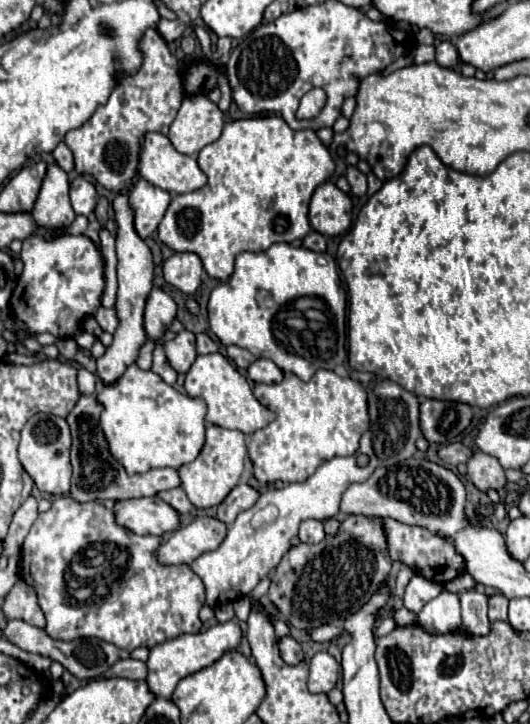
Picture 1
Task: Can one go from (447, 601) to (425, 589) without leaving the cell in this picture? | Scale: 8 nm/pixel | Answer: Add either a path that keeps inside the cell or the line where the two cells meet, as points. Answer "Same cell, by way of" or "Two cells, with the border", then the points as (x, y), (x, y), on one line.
Two cells, with the border (418, 615), (419, 612), (421, 612), (421, 610), (425, 607), (425, 604), (433, 600), (433, 598), (439, 596), (439, 594), (444, 589)

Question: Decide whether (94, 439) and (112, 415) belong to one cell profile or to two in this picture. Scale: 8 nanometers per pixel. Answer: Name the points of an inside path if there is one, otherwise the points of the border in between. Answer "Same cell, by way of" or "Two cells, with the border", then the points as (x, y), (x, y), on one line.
Two cells, with the border (96, 395), (97, 400), (103, 407), (100, 421), (109, 450), (129, 474), (145, 473), (157, 468), (173, 468)

